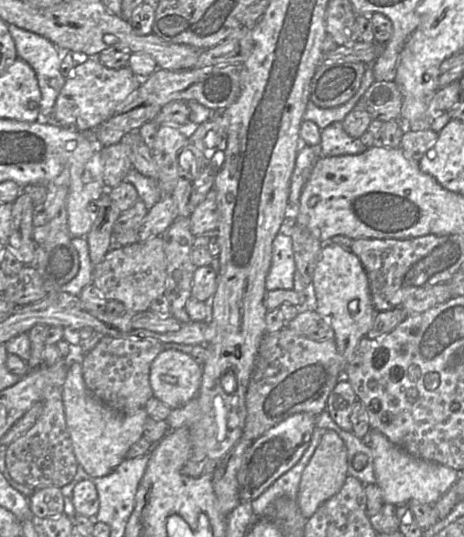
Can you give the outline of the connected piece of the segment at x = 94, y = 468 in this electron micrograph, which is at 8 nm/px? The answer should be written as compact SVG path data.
M79 361L73 362L68 370L62 399L75 458L91 478L111 473L126 458L130 447L143 437L144 424L149 417L145 408L125 415L105 404L87 388Z

